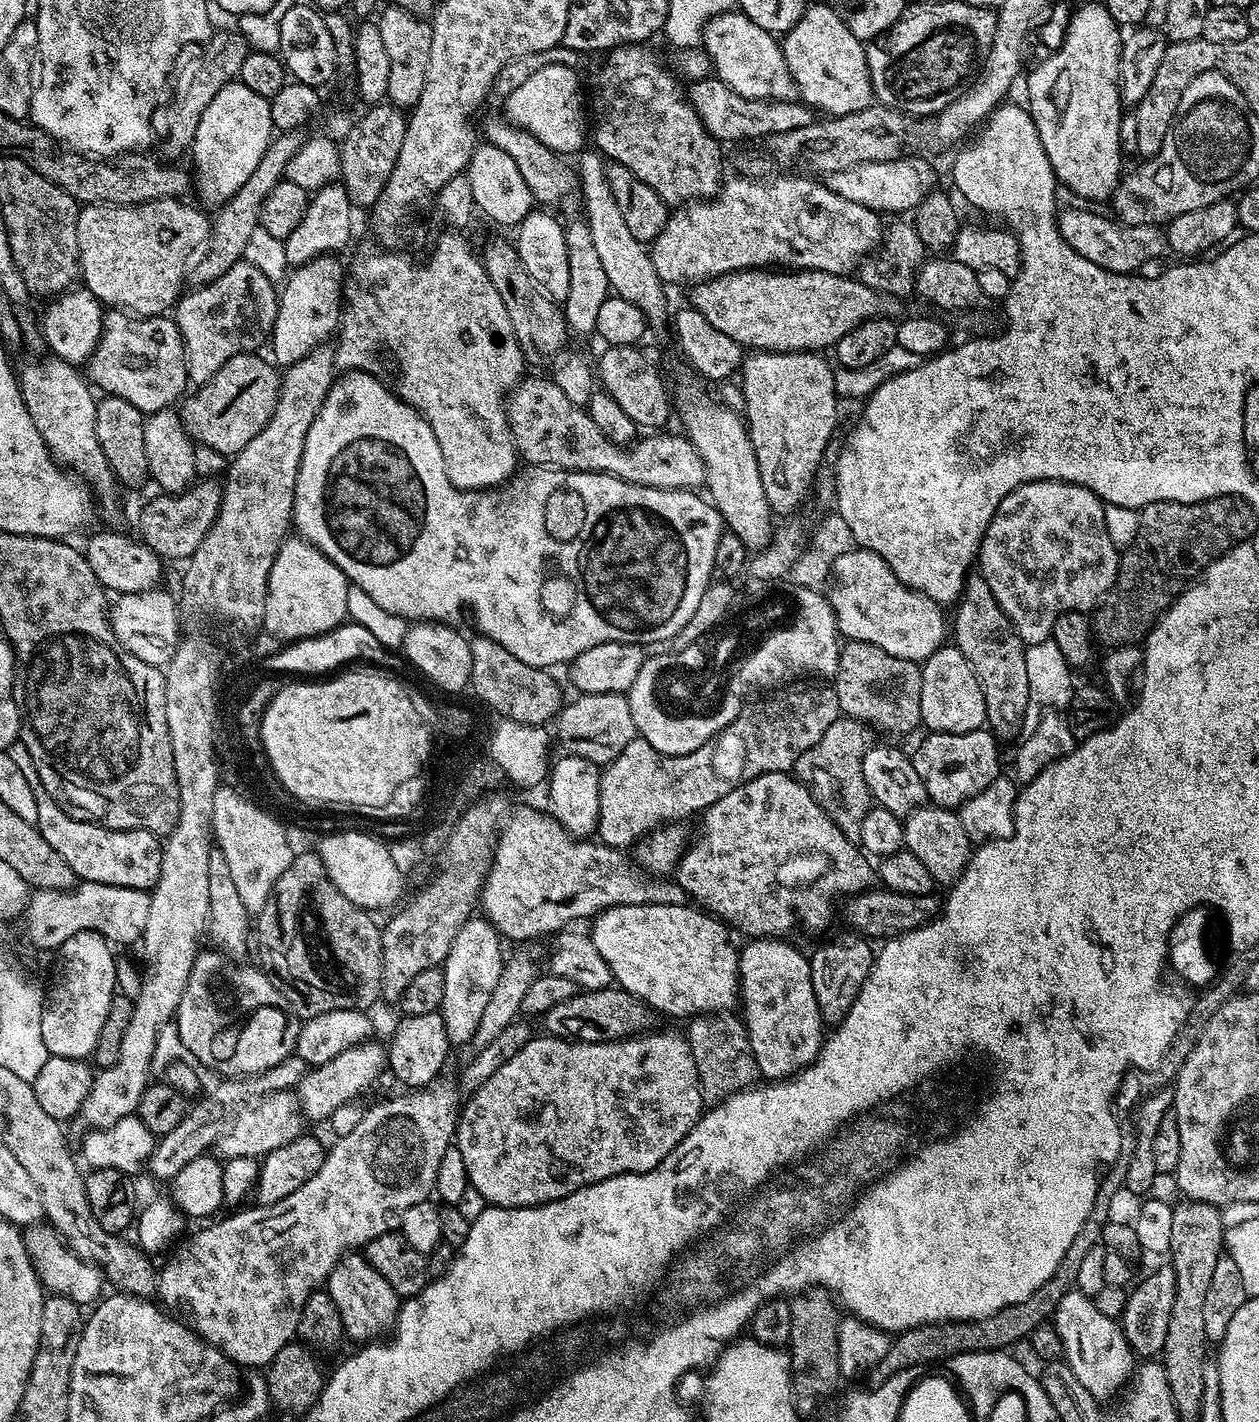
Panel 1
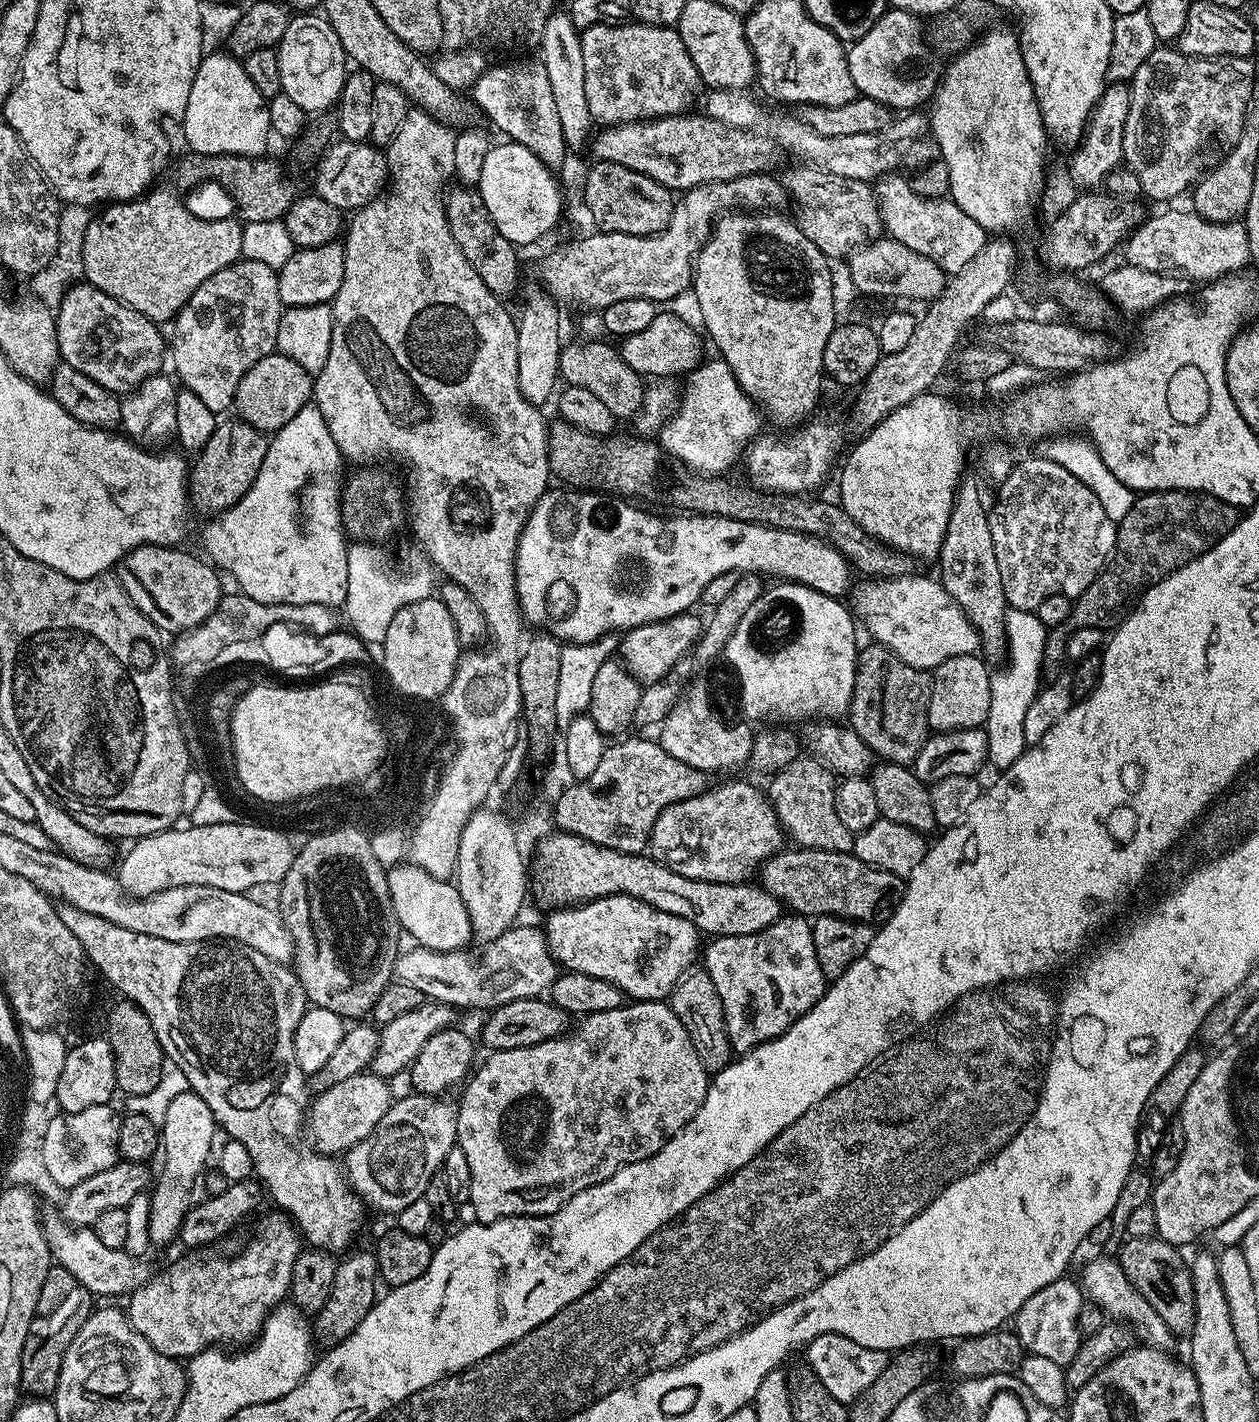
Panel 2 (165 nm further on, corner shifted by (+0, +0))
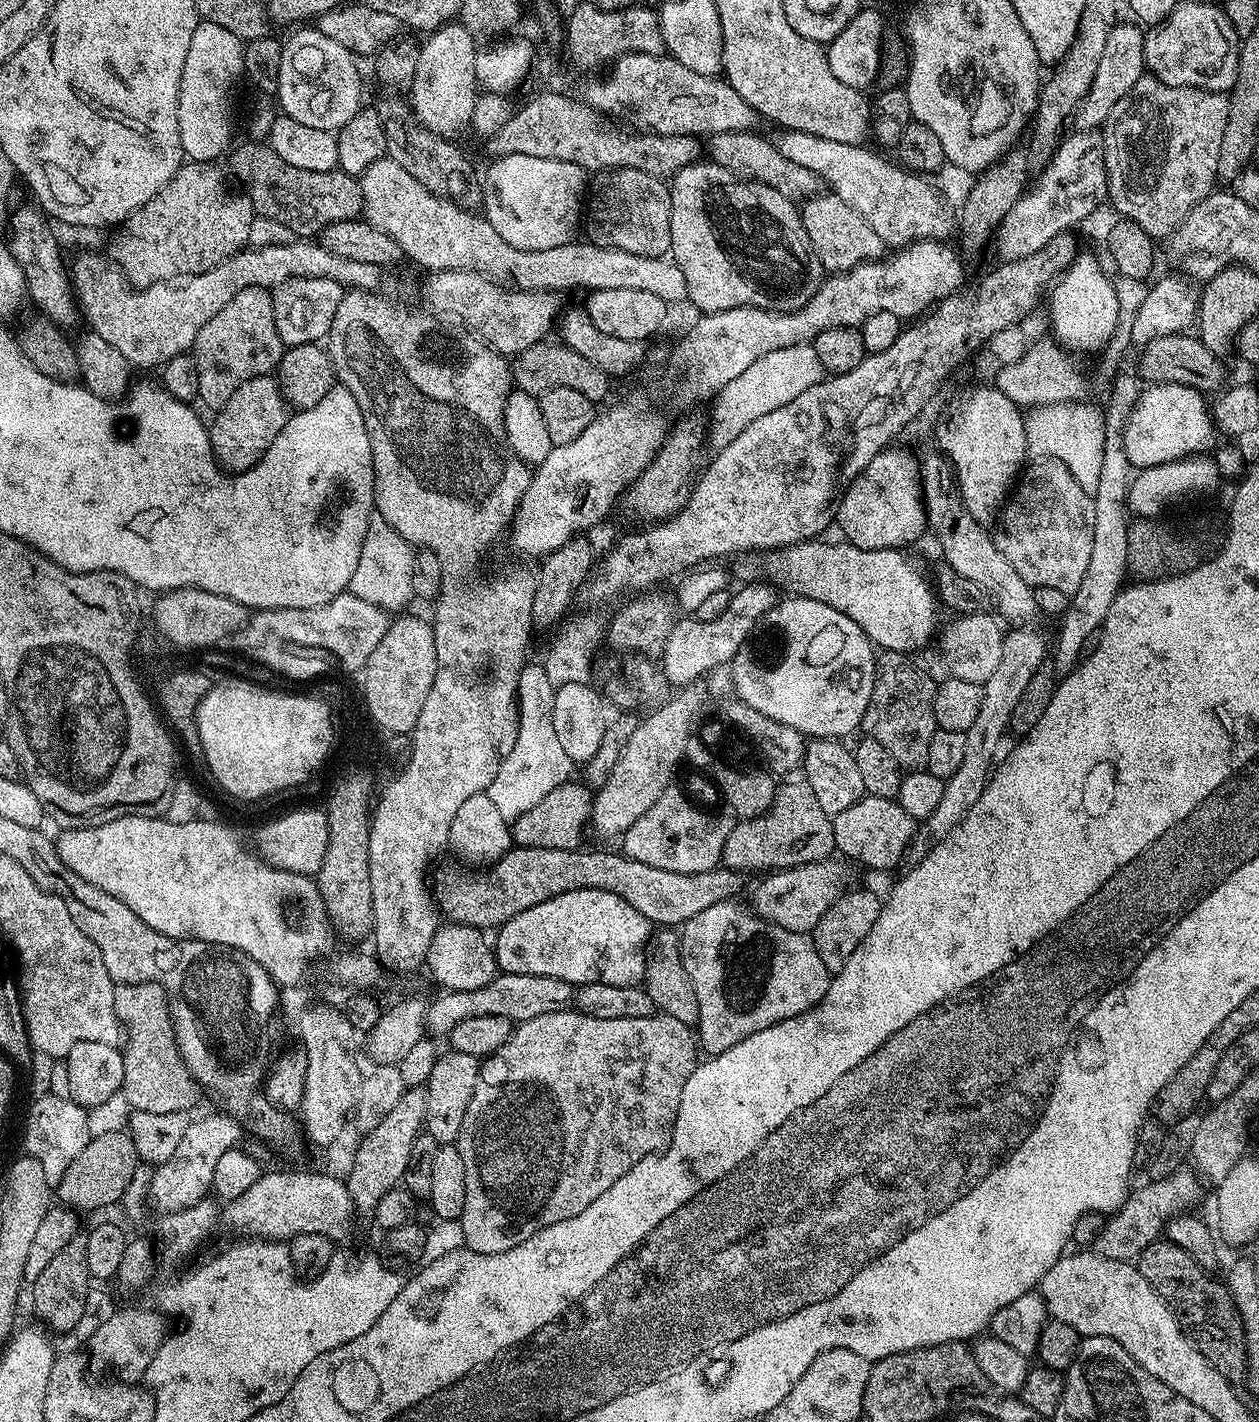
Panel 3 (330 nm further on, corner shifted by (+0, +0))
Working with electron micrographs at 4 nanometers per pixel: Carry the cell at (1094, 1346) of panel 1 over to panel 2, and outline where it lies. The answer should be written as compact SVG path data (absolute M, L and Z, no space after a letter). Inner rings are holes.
M1061 1278L1050 1282L1050 1286L1042 1286L1034 1298L1026 1298L1022 1310L1014 1317L1014 1331L1025 1353L1042 1358L1050 1358L1050 1362L1058 1362L1067 1366L1078 1354L1082 1339L1078 1330L1078 1310L1086 1302L1081 1285L1074 1279ZM1016 1324L1016 1325L1015 1325Z

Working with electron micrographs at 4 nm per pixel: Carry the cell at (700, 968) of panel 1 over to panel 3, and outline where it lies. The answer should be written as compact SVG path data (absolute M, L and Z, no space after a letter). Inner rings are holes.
M570 890L570 894L558 894L545 904L522 910L517 916L510 918L496 934L494 955L500 972L542 974L565 980L573 986L590 982L636 986L646 976L646 953L654 936L654 924L618 894L610 894L606 890Z

